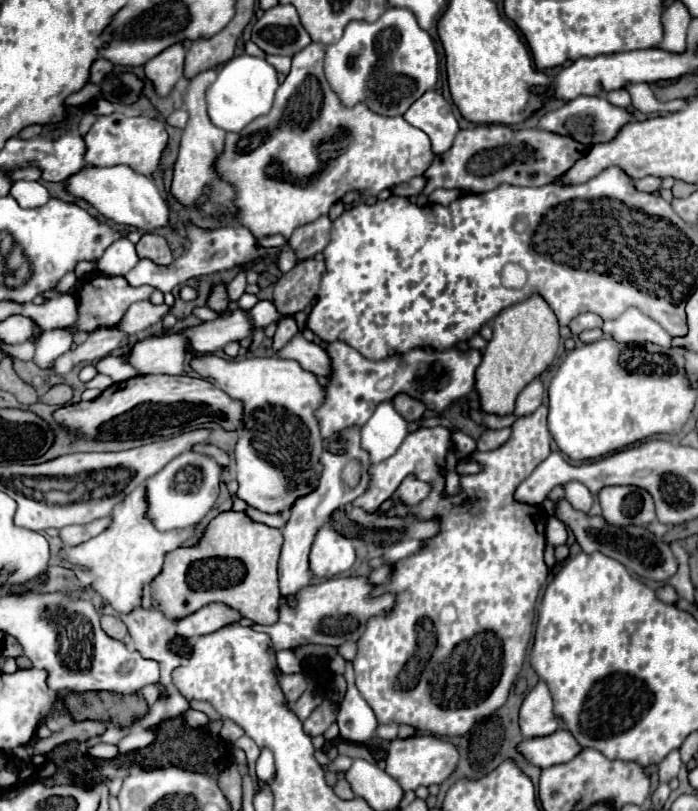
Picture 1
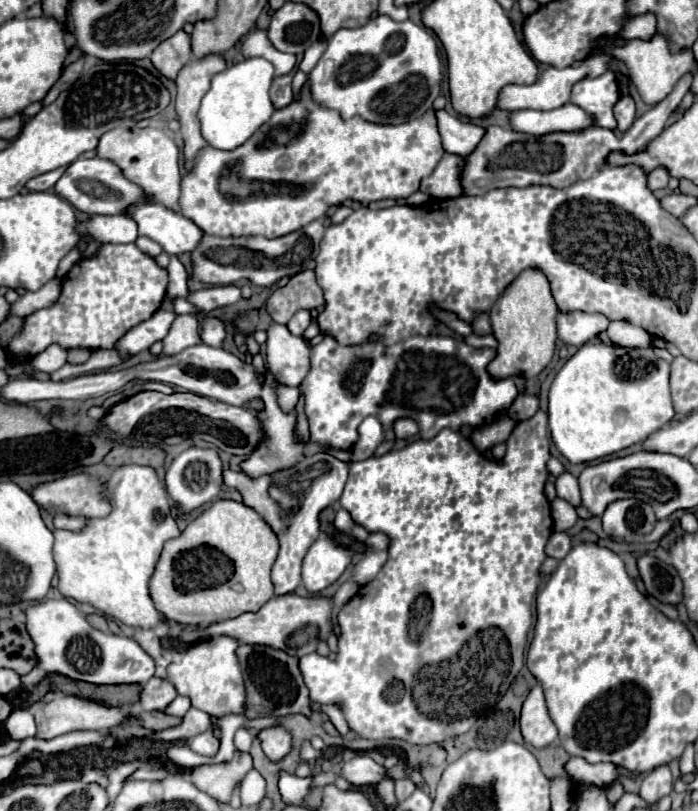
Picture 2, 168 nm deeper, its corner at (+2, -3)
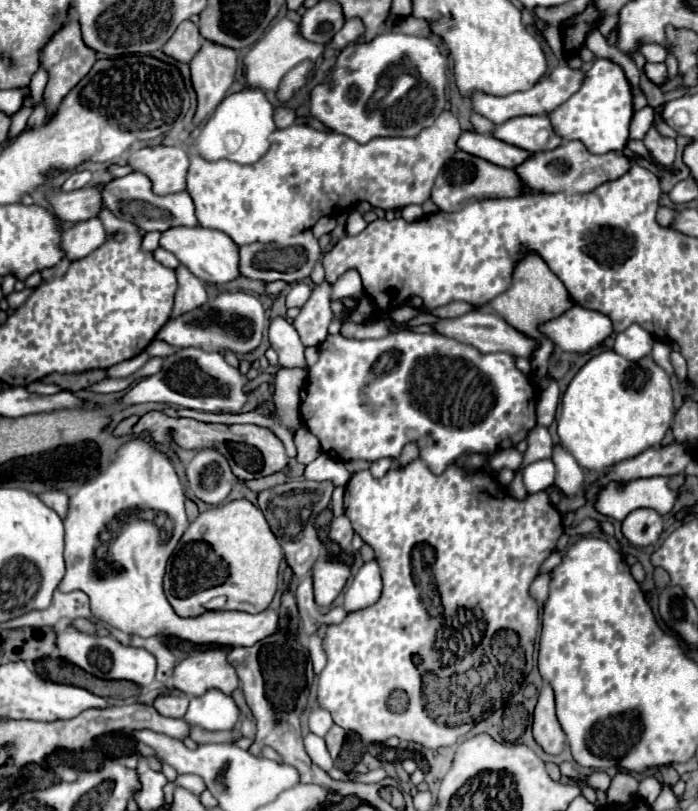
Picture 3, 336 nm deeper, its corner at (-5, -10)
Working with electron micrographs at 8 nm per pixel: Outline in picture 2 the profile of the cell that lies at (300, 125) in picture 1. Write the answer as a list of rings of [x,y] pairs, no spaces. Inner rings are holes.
[[[307,79],[305,85],[299,91],[299,97],[295,97],[287,107],[277,109],[267,123],[263,123],[243,145],[239,145],[239,149],[223,151],[223,149],[215,149],[215,147],[205,147],[205,149],[199,151],[193,171],[189,175],[183,175],[183,179],[181,179],[181,213],[187,219],[195,221],[195,225],[199,225],[199,229],[203,229],[203,233],[209,233],[209,235],[219,235],[219,237],[261,235],[261,237],[267,237],[267,239],[277,239],[277,237],[283,237],[287,233],[301,229],[303,225],[309,225],[315,219],[325,217],[329,207],[341,205],[345,201],[359,201],[359,203],[367,205],[367,203],[379,201],[379,199],[407,199],[411,193],[415,193],[419,189],[419,181],[433,173],[433,169],[441,161],[443,153],[445,151],[441,147],[441,139],[439,139],[439,133],[437,133],[437,123],[435,123],[433,111],[425,113],[419,119],[401,123],[401,125],[377,125],[377,123],[365,121],[361,117],[353,117],[353,119],[345,121],[337,111],[331,111],[331,109],[319,105],[317,101],[313,101],[311,85],[309,85],[309,79]]]

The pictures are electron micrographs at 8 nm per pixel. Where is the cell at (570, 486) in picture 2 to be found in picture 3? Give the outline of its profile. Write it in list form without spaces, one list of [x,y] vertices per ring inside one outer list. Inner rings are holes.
[[[560,444],[554,446],[552,450],[552,462],[556,466],[556,486],[566,494],[566,496],[578,496],[582,492],[584,484],[584,470],[578,466],[578,462],[568,454],[568,450]]]

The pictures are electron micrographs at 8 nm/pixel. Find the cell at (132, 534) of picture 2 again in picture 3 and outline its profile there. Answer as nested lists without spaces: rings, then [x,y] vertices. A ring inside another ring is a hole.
[[[134,438],[120,446],[116,458],[100,472],[94,480],[86,482],[78,492],[70,496],[70,512],[66,514],[66,574],[58,584],[58,590],[72,592],[82,590],[90,598],[90,608],[94,618],[134,636],[178,636],[194,644],[220,644],[220,646],[252,646],[258,640],[274,634],[278,630],[278,614],[274,610],[264,610],[258,614],[238,612],[238,610],[208,610],[202,616],[182,618],[174,612],[162,590],[162,578],[166,572],[166,562],[172,556],[182,532],[188,528],[188,518],[184,512],[184,488],[170,462],[170,458],[160,452],[154,444]]]

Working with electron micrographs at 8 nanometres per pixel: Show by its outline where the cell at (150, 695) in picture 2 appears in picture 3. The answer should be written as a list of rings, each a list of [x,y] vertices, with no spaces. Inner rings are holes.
[[[182,694],[182,696],[160,696],[158,700],[154,700],[154,708],[162,716],[170,716],[170,718],[182,718],[186,714],[188,704],[190,704],[190,698],[186,694]]]

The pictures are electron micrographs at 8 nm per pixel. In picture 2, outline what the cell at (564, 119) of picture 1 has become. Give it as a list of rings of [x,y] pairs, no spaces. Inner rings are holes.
[[[567,103],[561,105],[559,109],[551,111],[533,111],[533,109],[523,109],[511,113],[509,127],[513,131],[523,131],[529,135],[547,135],[553,131],[583,131],[587,127],[595,125],[595,117],[585,113],[579,105]]]

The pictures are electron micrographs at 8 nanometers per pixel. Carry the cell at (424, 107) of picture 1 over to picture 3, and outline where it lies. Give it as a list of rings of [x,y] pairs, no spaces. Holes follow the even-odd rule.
[[[464,132],[458,140],[458,148],[504,168],[516,168],[526,156],[532,156],[530,152],[522,152],[522,148],[514,148],[512,144],[476,132]]]

